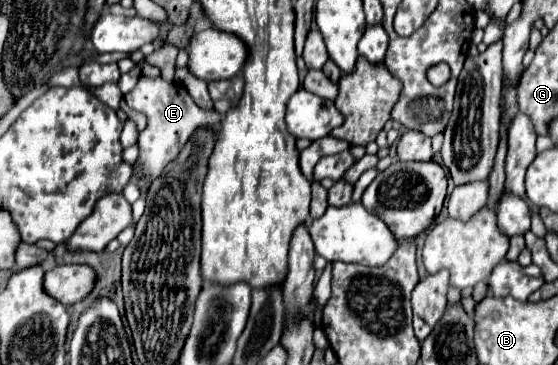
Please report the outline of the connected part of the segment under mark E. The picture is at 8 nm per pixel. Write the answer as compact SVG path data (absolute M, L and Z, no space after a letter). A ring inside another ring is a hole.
M140 75L136 87L124 95L124 101L132 111L146 115L148 125L144 131L140 131L140 139L138 139L138 147L140 147L138 161L144 163L152 179L156 179L164 171L164 167L172 159L176 159L176 155L180 153L180 149L184 147L184 143L188 141L188 137L194 133L198 125L218 125L220 123L220 115L216 111L200 109L192 101L190 93L180 83L166 81L162 77Z

